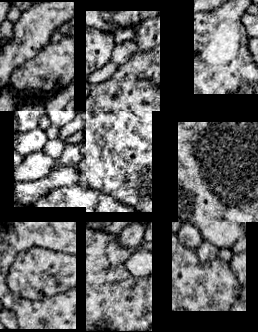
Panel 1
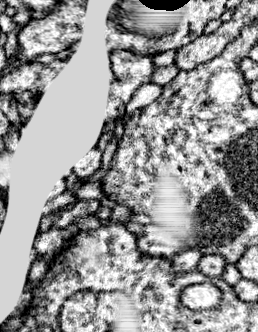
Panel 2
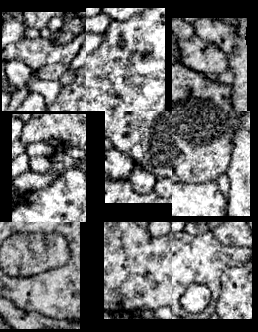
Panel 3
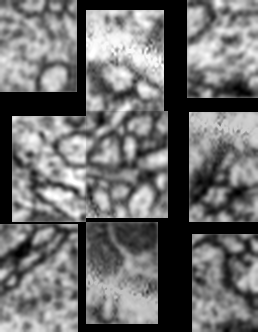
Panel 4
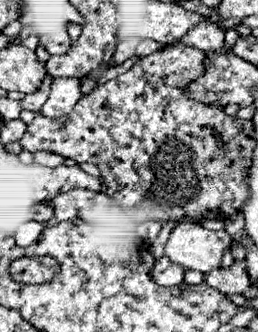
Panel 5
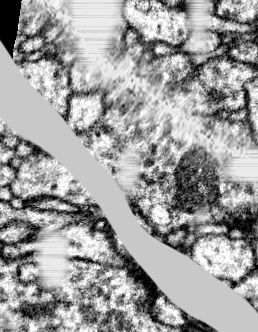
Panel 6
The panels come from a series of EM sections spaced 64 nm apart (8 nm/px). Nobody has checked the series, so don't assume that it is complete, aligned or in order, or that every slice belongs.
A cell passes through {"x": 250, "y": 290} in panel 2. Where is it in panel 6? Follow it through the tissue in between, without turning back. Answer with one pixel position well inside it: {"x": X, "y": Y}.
{"x": 168, "y": 314}

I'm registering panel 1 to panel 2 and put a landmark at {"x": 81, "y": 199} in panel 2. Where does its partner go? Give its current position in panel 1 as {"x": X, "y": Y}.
{"x": 62, "y": 152}

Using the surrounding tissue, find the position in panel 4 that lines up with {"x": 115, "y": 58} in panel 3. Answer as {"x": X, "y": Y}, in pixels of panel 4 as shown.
{"x": 68, "y": 266}

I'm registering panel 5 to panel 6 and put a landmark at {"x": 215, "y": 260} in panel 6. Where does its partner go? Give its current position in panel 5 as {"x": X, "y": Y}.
{"x": 182, "y": 251}

